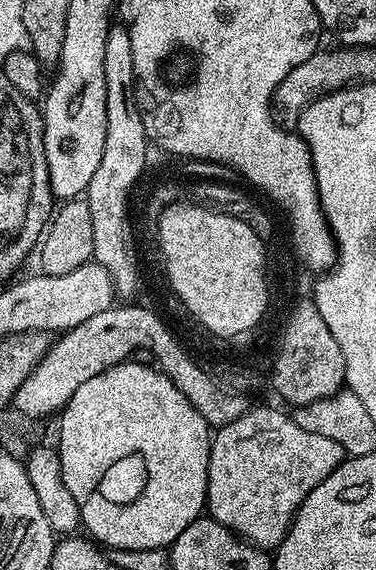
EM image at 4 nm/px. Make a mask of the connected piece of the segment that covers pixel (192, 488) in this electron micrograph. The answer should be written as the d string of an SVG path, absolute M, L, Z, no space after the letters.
M133 360L119 362L100 376L84 380L60 418L56 449L64 484L80 508L85 533L95 543L116 550L169 548L188 524L203 517L212 427L161 370Z

